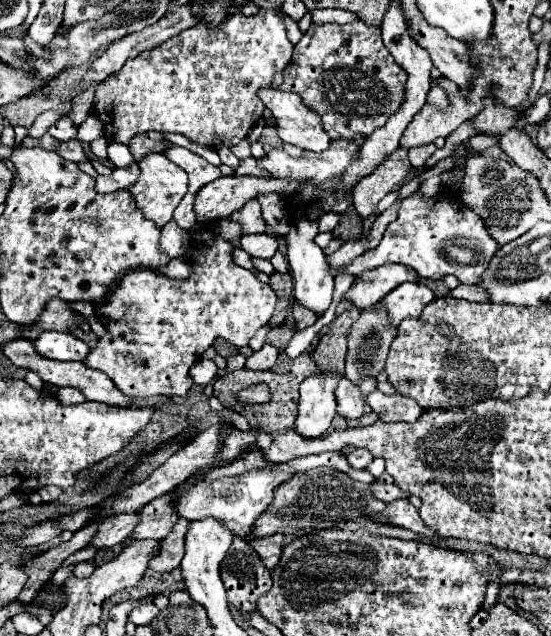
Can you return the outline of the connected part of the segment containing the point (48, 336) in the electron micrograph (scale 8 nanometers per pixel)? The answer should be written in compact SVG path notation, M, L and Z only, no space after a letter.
M43 331L33 341L33 347L45 359L59 361L83 361L89 353L89 347L81 339L61 331Z

